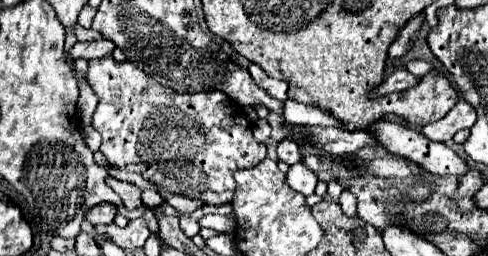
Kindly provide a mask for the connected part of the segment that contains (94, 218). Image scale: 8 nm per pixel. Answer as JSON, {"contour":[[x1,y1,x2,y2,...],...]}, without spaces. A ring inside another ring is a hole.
{"contour":[[99,204,87,212,87,220,91,224,111,224,115,216,117,216,115,204]]}

